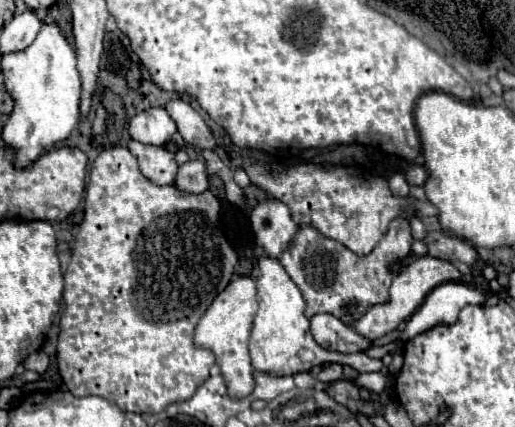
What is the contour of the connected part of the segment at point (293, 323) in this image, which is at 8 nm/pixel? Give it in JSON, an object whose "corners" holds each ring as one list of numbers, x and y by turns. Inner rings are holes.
{"corners":[[260,257,256,261,256,269,258,269,258,277,256,277,258,313,254,317,254,327,250,333,250,359,252,359,252,367,256,371,266,371,272,375,294,375,298,371,308,371,314,365,348,363,350,367,356,367,360,373,370,373,370,369,368,369,370,363,368,363,366,355,362,355,362,353,342,355,336,351,322,349,314,341,314,337,310,333,310,321,304,315,306,301,278,259],[302,349,310,349,314,353,314,361,302,363,298,357,298,353]]}

